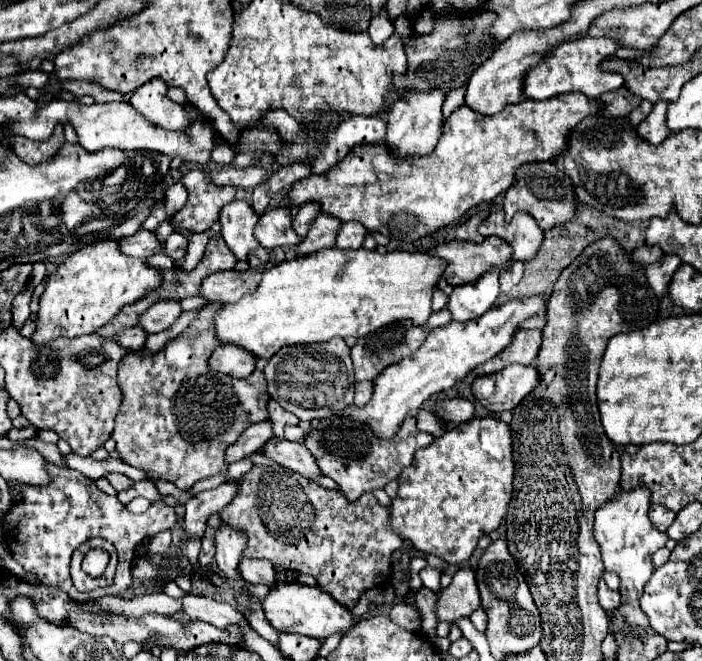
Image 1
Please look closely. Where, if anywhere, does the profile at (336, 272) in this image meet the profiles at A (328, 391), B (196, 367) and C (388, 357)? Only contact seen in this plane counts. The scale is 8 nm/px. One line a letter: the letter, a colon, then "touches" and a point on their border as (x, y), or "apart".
A: touches (307, 343)
B: touches (213, 325)
C: touches (396, 321)

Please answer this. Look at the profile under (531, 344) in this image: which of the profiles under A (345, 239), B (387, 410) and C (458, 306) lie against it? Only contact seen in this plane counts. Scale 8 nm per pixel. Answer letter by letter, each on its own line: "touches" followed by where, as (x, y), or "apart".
A: apart
B: touches (506, 347)
C: apart

